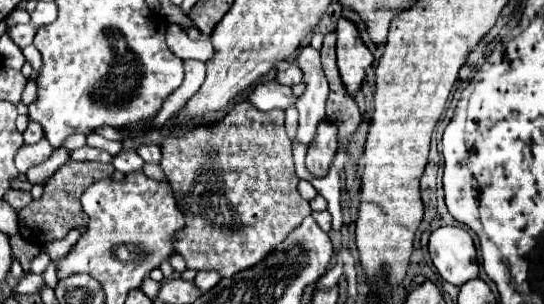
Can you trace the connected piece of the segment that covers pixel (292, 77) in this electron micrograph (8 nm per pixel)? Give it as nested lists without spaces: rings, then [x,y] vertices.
[[[286,65],[276,73],[276,81],[290,87],[290,85],[296,85],[296,83],[302,81],[302,73],[300,73],[300,69],[296,65]]]

